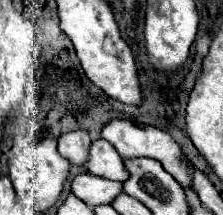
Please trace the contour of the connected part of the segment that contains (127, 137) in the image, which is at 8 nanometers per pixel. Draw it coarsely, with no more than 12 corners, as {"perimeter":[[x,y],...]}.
{"perimeter":[[113,120],[101,138],[121,158],[153,158],[183,188],[193,166],[159,128]]}

